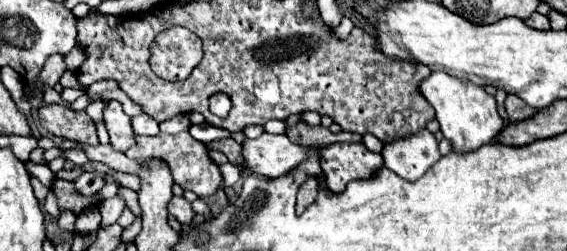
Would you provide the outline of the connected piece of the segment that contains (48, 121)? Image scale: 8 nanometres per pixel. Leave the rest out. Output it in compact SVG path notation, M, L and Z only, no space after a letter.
M44 104L40 107L40 123L54 136L64 137L72 143L100 145L94 121L86 111L72 111L59 104Z

